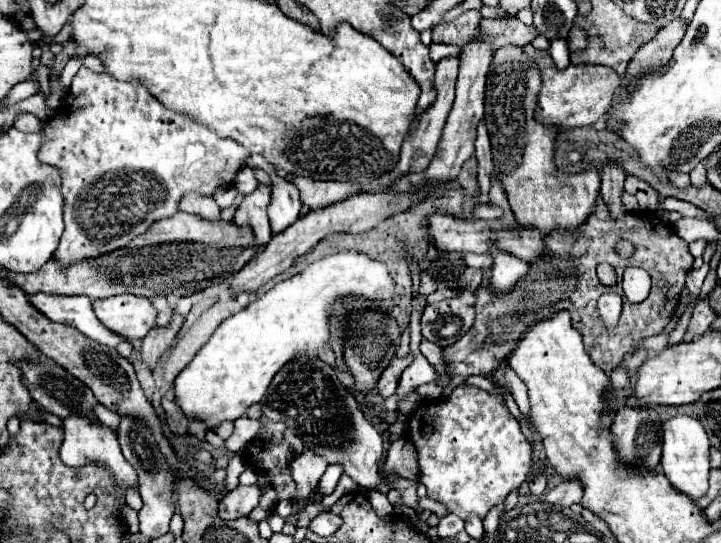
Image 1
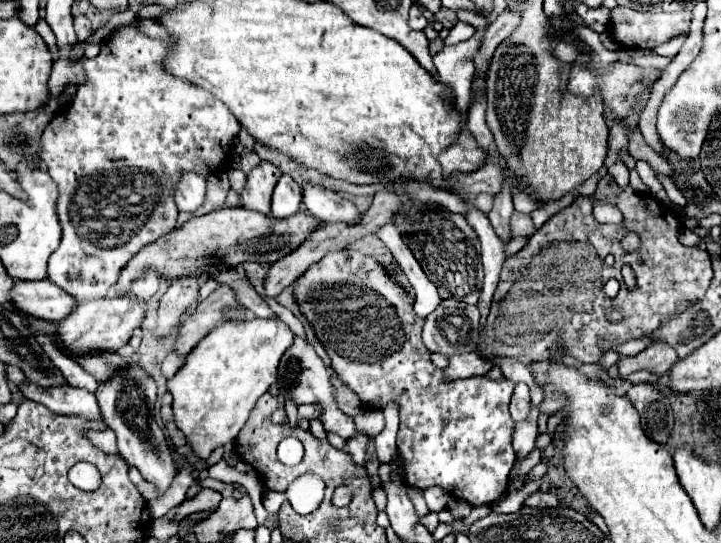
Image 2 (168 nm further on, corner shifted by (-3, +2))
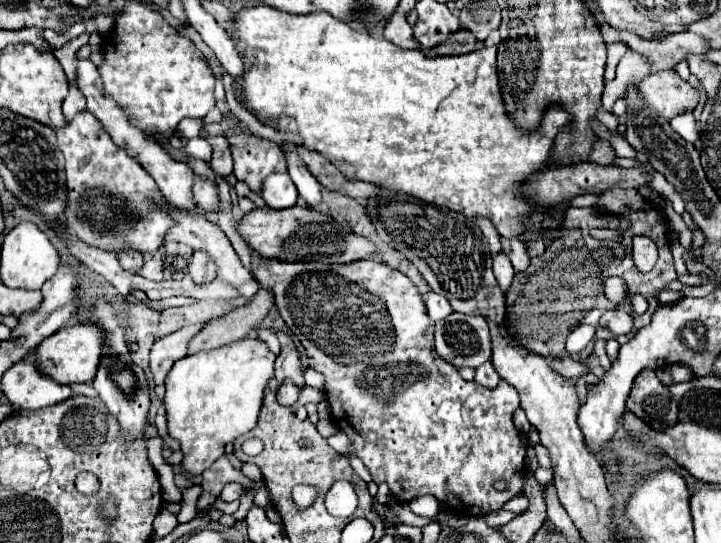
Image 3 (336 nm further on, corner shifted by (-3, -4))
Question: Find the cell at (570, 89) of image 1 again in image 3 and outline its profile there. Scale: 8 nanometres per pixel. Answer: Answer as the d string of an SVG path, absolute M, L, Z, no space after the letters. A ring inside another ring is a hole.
M672 69L650 73L636 85L636 91L642 95L646 107L656 109L664 119L672 119L682 111L692 111L700 99L698 91Z

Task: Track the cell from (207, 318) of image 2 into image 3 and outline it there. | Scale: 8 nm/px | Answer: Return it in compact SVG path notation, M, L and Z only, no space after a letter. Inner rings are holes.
M196 323L196 325L188 325L188 327L182 327L180 331L172 333L172 335L166 335L162 339L158 339L150 351L150 369L154 373L154 383L160 385L164 383L166 375L170 373L172 365L186 357L186 351L188 351L188 343L190 339L202 329L204 325Z

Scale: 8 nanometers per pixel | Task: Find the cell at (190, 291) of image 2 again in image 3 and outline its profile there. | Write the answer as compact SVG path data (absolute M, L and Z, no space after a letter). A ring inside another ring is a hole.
M194 251L188 267L186 267L186 273L190 275L190 279L196 283L196 285L202 285L202 283L208 283L214 279L214 263L210 261L210 257L206 257L202 251Z

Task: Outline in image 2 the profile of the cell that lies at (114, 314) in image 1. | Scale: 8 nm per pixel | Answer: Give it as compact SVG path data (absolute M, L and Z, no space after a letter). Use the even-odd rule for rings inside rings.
M104 297L96 301L86 301L74 307L74 311L56 325L58 343L70 355L88 355L102 351L118 351L128 343L134 329L138 329L144 321L144 305L134 297Z

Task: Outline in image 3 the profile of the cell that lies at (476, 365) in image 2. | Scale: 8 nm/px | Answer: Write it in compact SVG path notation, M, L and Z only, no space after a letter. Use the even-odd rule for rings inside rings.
M486 361L484 365L480 365L480 367L476 369L474 381L476 381L476 383L480 383L480 385L484 385L484 387L496 387L496 385L498 385L498 381L500 381L500 375L496 373L494 365L492 365L490 361Z

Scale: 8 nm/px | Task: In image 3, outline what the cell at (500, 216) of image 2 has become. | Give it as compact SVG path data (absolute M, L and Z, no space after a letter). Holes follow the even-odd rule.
M500 237L500 243L502 243L502 251L510 257L514 269L526 271L530 263L530 257L526 255L526 243L522 239L506 239L506 237Z

